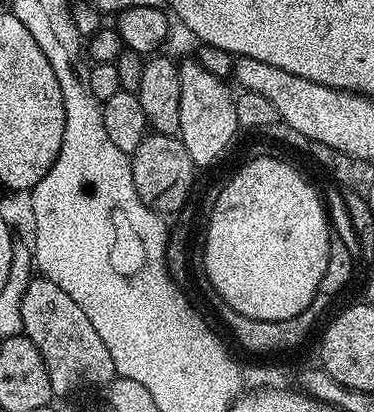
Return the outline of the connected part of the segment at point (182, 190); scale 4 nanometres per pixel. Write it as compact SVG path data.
M147 133L146 139L136 148L136 152L130 155L132 164L132 180L136 183L136 192L148 208L152 208L158 214L171 216L190 198L190 189L194 186L194 173L196 167L192 156L188 156L188 148L184 148L182 139L173 134Z

